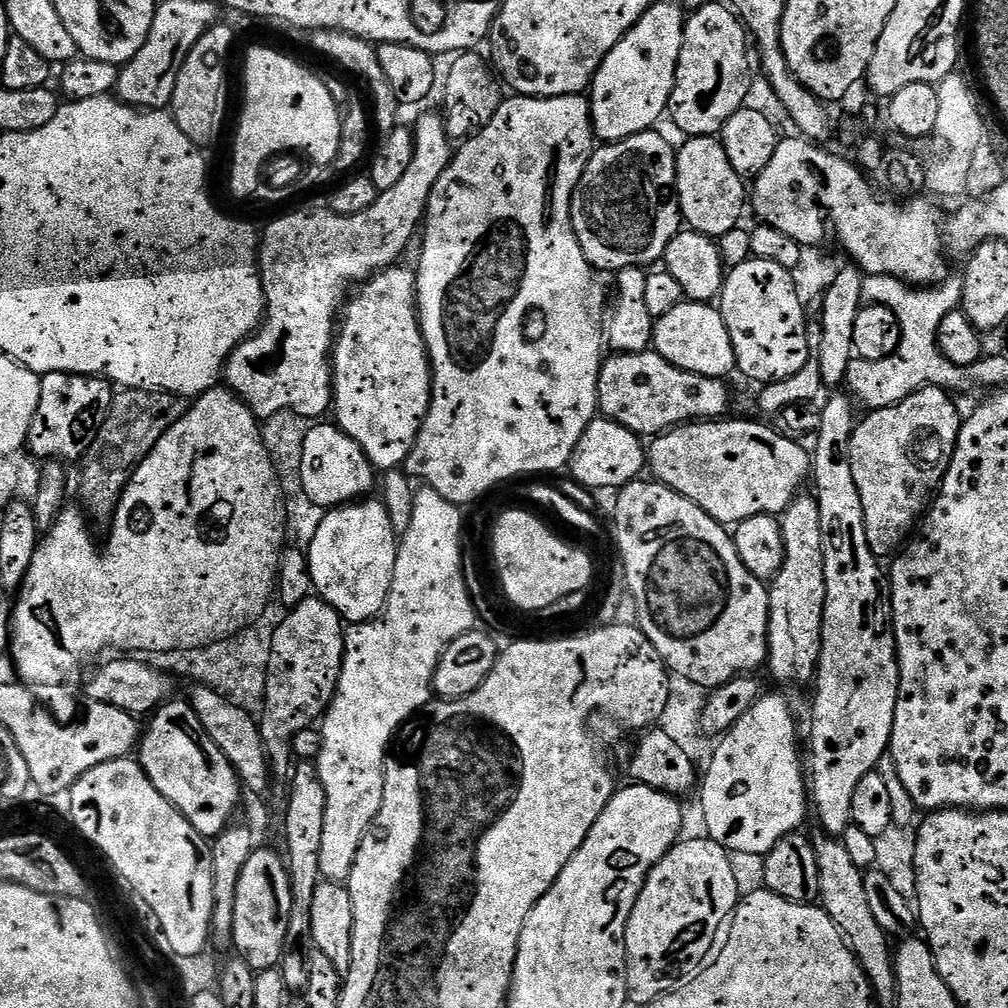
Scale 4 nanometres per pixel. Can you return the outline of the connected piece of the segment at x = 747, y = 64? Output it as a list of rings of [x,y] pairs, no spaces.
[[[709,2],[695,9],[684,22],[684,45],[668,112],[685,137],[716,136],[724,129],[724,123],[749,103],[752,64],[754,68],[753,57],[748,57],[750,33],[739,15],[724,4]]]

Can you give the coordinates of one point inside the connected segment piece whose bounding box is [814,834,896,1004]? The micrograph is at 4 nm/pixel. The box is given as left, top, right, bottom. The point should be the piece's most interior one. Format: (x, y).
(842, 891)

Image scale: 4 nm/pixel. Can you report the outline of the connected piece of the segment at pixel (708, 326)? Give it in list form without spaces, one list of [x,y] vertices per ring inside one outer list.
[[[681,302],[670,310],[670,314],[655,321],[652,332],[654,351],[666,362],[678,366],[687,372],[728,378],[736,372],[734,342],[730,342],[730,330],[722,318],[719,307],[708,302]]]

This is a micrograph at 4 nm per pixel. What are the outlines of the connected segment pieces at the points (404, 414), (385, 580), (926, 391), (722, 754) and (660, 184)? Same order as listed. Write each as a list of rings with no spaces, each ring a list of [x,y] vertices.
[[[411,267],[386,268],[359,285],[358,291],[343,309],[342,323],[330,359],[335,423],[350,438],[354,438],[358,446],[362,446],[373,468],[385,470],[401,467],[412,453],[432,401],[432,362],[428,359],[428,347],[424,345],[424,335],[420,329],[420,313],[416,307],[416,274]]]
[[[372,499],[327,511],[306,550],[315,593],[349,625],[380,615],[393,584],[399,548],[398,532],[383,501]]]
[[[923,388],[894,406],[869,411],[868,417],[855,425],[850,442],[850,465],[865,511],[866,538],[876,557],[891,557],[913,535],[925,515],[926,501],[939,489],[940,481],[944,479],[944,472],[956,452],[962,423],[962,412],[960,416],[951,399],[955,400],[943,388]]]
[[[761,695],[756,705],[738,721],[729,732],[725,732],[722,739],[715,745],[713,761],[707,771],[703,773],[702,783],[699,785],[700,792],[700,808],[704,811],[704,824],[708,827],[706,832],[707,839],[718,842],[722,847],[728,849],[729,853],[737,854],[741,852],[744,856],[757,856],[763,858],[768,855],[770,850],[774,850],[774,846],[782,838],[793,835],[797,831],[796,828],[804,820],[804,815],[810,812],[810,792],[806,787],[806,768],[800,765],[800,748],[796,745],[796,720],[792,717],[792,708],[788,705],[788,700],[784,696],[768,696]]]
[[[649,130],[646,132],[639,132],[625,140],[617,140],[615,142],[605,143],[604,148],[597,147],[591,158],[588,159],[586,170],[582,174],[582,178],[576,187],[576,193],[572,196],[572,225],[574,226],[574,234],[578,238],[578,242],[582,246],[582,254],[586,254],[588,263],[592,265],[593,269],[599,270],[609,274],[615,274],[626,267],[644,268],[645,266],[652,266],[655,262],[663,261],[664,251],[671,240],[676,237],[676,233],[681,231],[682,217],[680,215],[680,203],[676,197],[676,154],[677,149],[672,148],[672,144],[664,136],[659,136],[659,131]]]

